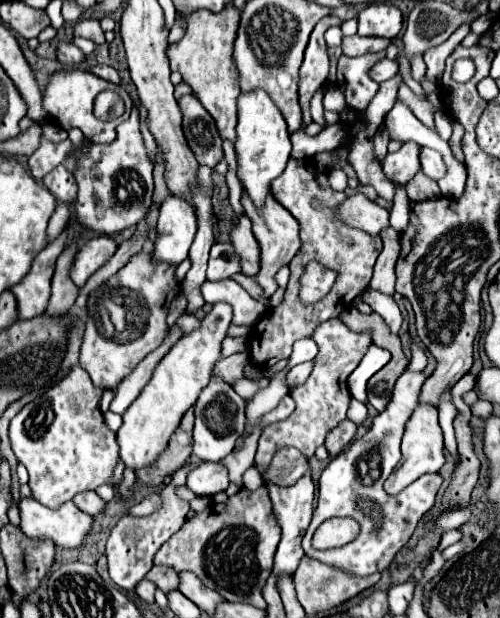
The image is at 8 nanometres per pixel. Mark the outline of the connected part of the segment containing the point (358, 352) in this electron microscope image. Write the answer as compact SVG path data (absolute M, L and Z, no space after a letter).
M340 319L334 321L324 321L320 323L314 333L312 339L318 345L318 355L316 355L316 363L314 369L310 373L310 377L306 379L304 385L294 387L290 391L290 397L296 403L294 413L278 423L266 425L262 431L262 437L258 441L258 453L256 453L256 467L262 471L272 455L280 449L280 447L296 447L302 451L304 457L314 455L316 445L322 445L328 431L334 429L340 421L346 419L346 409L350 405L350 393L348 393L348 385L346 379L348 375L358 367L358 363L362 361L370 341L368 333L354 333L350 331Z

